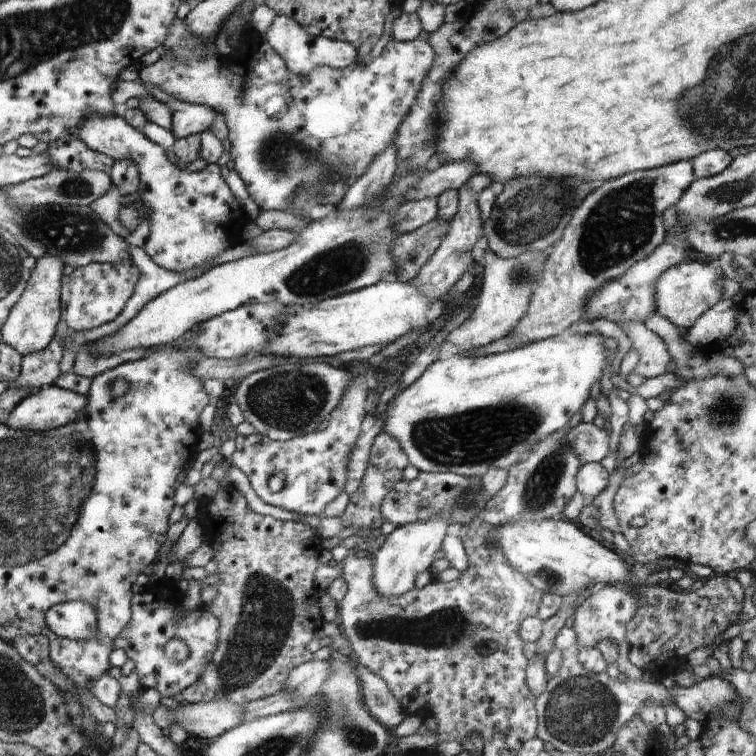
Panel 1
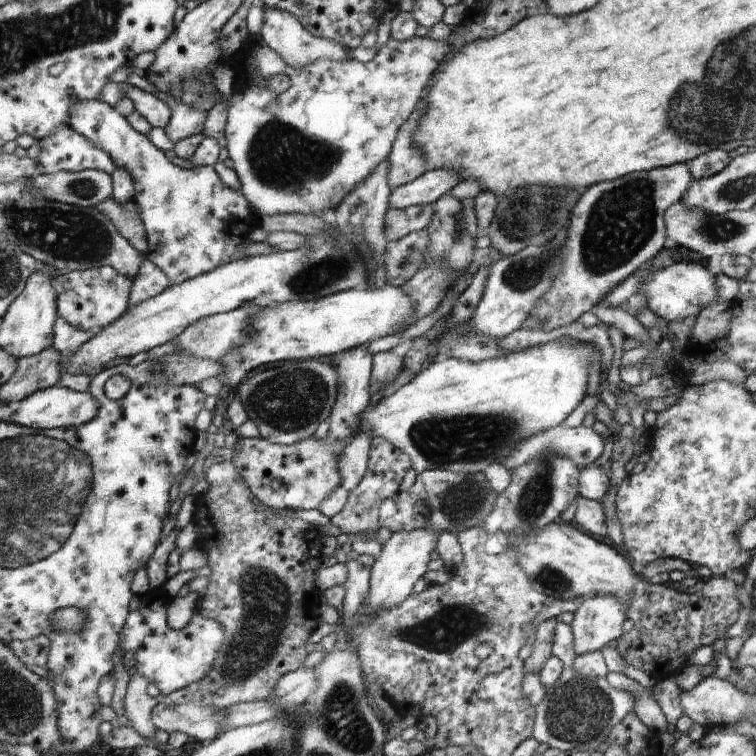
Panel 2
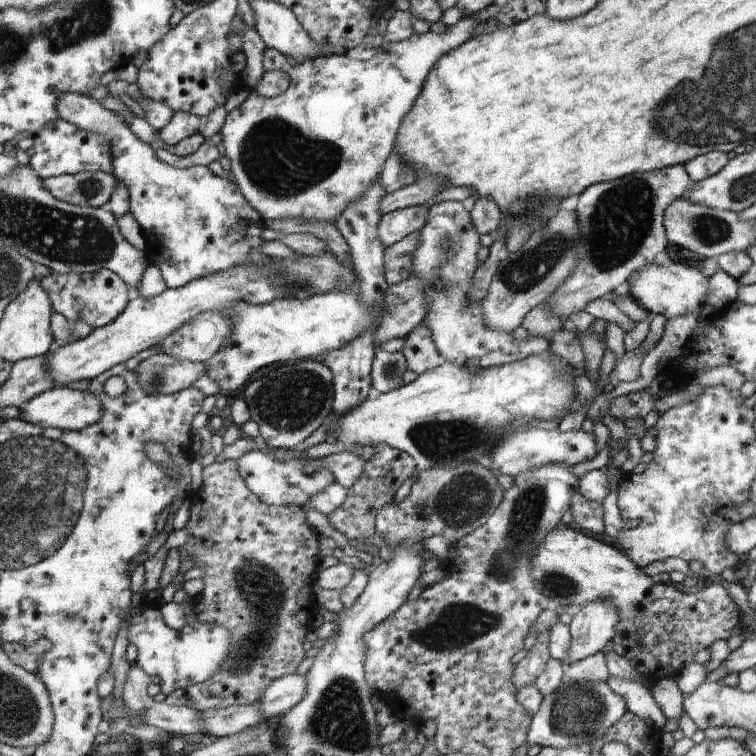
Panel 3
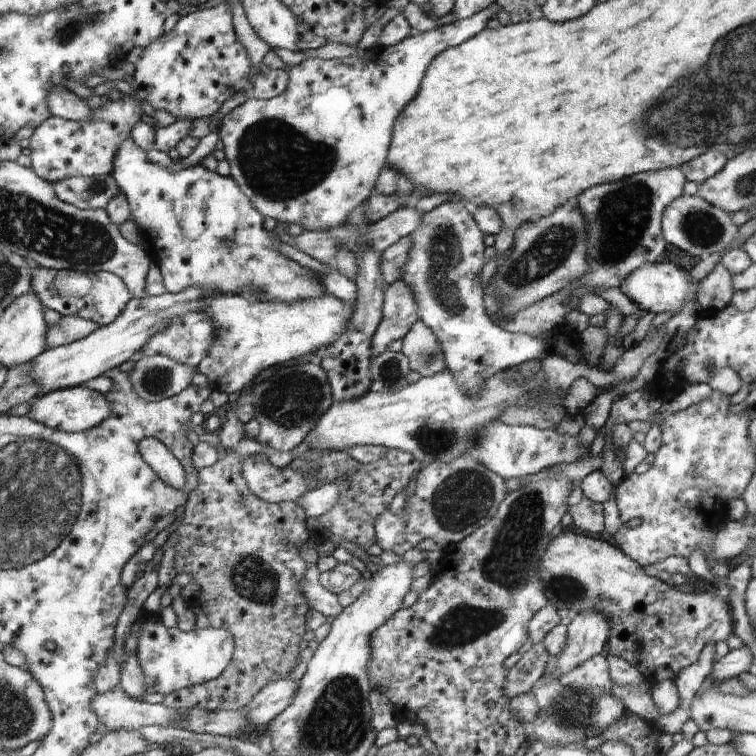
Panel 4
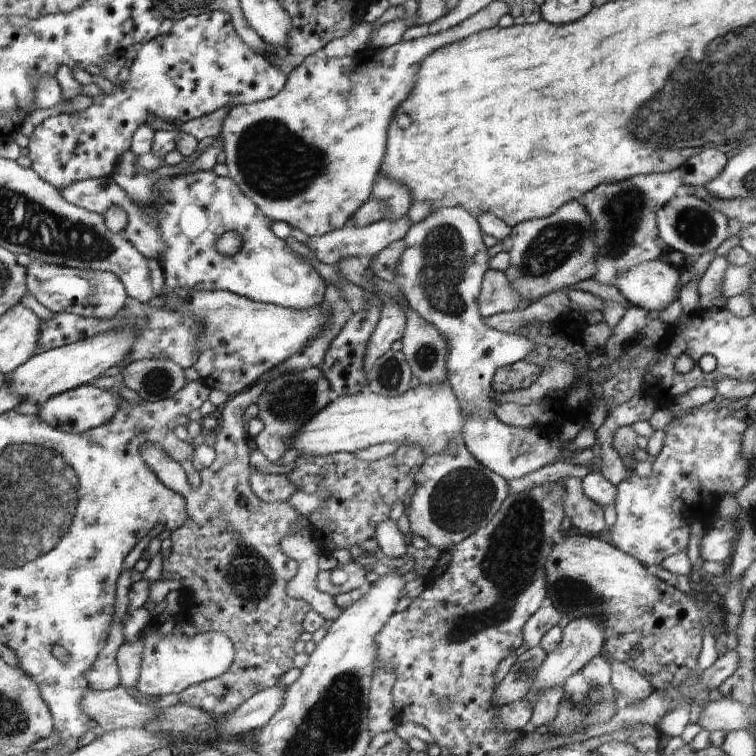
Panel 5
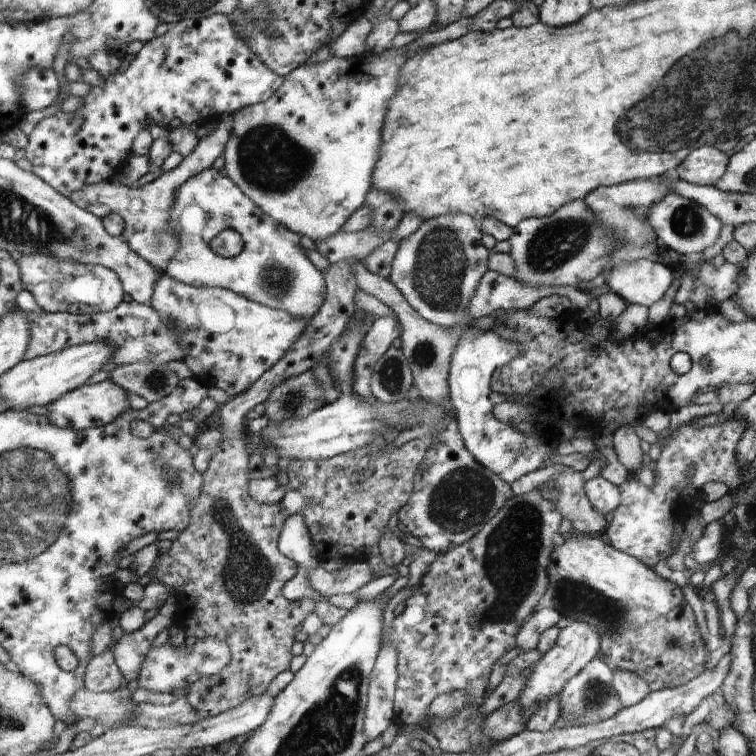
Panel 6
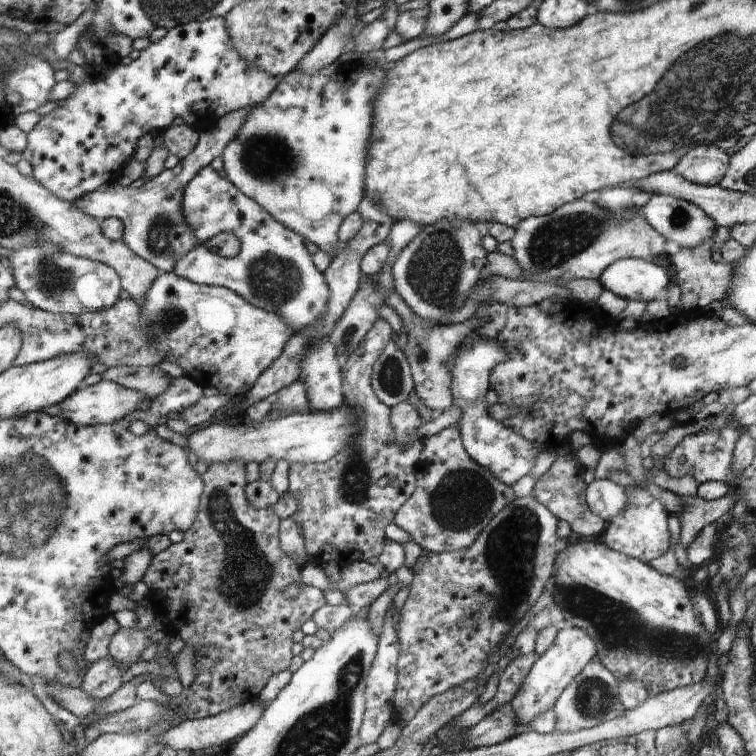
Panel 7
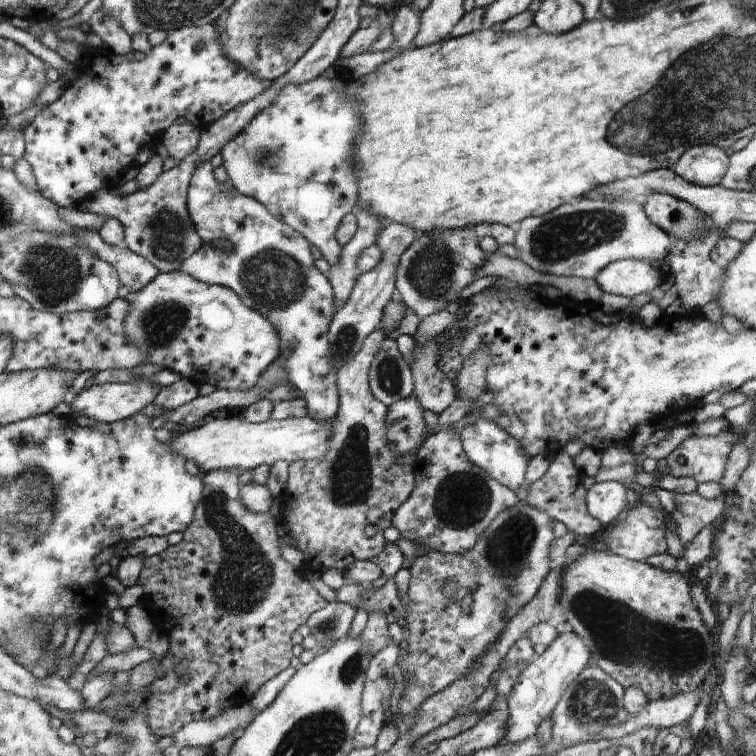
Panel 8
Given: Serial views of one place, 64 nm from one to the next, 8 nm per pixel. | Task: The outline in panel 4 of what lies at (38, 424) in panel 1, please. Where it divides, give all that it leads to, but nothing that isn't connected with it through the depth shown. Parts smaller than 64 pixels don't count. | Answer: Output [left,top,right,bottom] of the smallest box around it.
[27,385,112,433]

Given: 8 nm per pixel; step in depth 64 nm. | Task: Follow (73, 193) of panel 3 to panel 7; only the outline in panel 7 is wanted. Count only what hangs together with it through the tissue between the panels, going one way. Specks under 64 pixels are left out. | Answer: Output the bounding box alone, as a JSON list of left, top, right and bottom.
[76,108,251,273]

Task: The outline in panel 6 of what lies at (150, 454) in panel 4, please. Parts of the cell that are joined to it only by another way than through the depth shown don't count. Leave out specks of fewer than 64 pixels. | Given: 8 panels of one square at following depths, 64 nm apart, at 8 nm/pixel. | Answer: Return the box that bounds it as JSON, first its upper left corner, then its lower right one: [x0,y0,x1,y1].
[150,260,356,719]

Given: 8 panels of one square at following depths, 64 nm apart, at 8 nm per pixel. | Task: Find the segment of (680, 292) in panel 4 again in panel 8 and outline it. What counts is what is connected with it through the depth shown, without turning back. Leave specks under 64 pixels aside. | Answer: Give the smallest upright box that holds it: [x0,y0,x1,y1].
[596,259,661,299]

